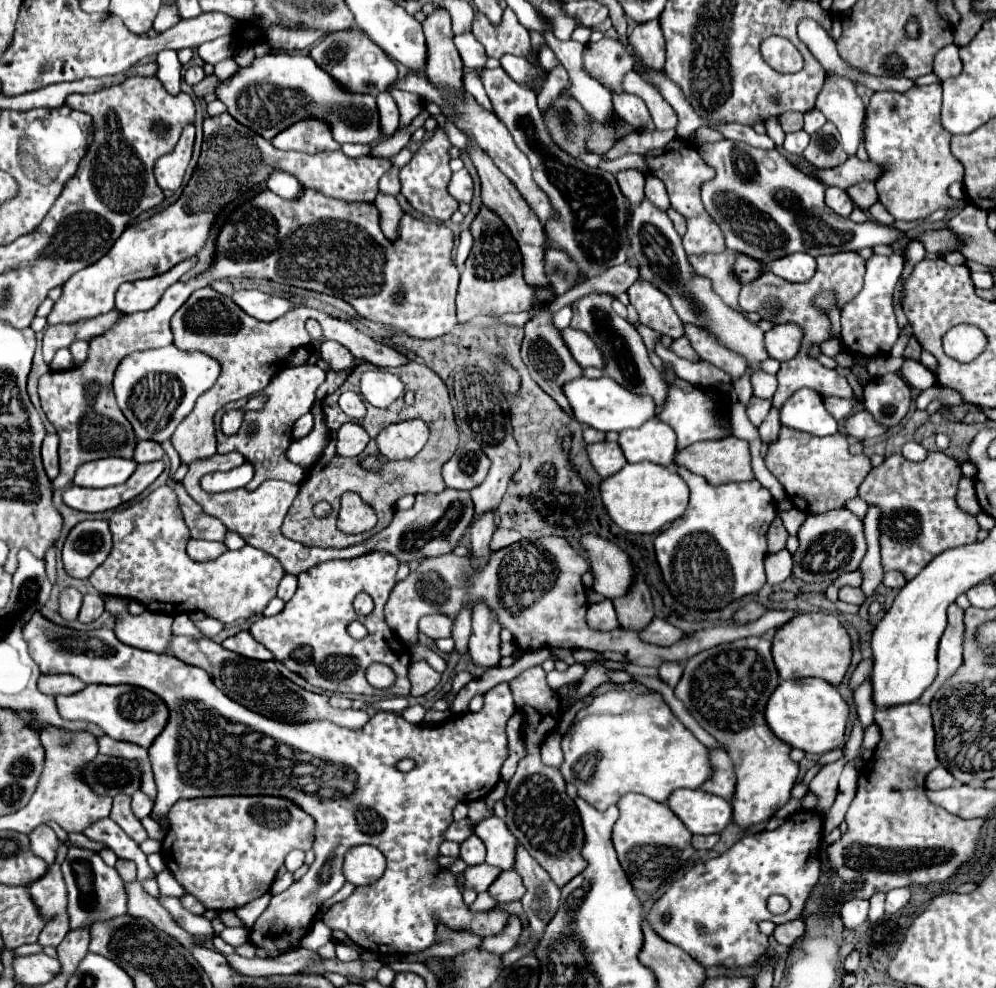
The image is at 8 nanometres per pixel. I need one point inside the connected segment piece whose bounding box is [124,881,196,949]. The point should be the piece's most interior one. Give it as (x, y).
(140, 904)

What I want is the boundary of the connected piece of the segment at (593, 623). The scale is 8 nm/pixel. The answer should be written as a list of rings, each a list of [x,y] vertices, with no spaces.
[[[610,599],[590,605],[588,613],[586,613],[586,623],[588,623],[588,627],[594,627],[596,631],[614,631],[620,627]]]

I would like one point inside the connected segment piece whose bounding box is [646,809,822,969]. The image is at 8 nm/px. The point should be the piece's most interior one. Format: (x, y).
(712, 913)

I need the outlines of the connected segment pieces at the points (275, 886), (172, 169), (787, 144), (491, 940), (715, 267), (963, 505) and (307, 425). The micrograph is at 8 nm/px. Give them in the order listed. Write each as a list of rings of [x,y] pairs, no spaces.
[[[286,872],[281,878],[276,878],[274,883],[272,884],[272,887],[270,889],[270,893],[272,895],[276,895],[279,893],[282,893],[290,885],[294,882],[293,880],[293,874],[290,872]]]
[[[188,125],[184,127],[176,149],[156,161],[154,175],[156,175],[156,183],[162,189],[176,191],[182,185],[186,167],[192,157],[192,149],[194,149],[194,125]]]
[[[796,131],[796,133],[788,133],[786,141],[784,141],[784,151],[790,155],[802,155],[802,151],[808,147],[808,133],[806,131]]]
[[[512,915],[510,919],[508,919],[508,925],[506,925],[506,929],[502,931],[502,935],[482,939],[480,949],[488,951],[488,953],[492,953],[492,955],[502,955],[502,953],[506,953],[506,951],[510,951],[510,949],[516,947],[516,941],[518,941],[518,937],[520,937],[520,929],[522,929],[521,920],[517,916]]]
[[[722,251],[714,255],[688,255],[690,267],[696,275],[708,277],[712,281],[712,287],[716,295],[734,311],[746,315],[738,305],[738,293],[740,293],[740,281],[736,279],[736,271],[732,271],[732,263],[736,263],[736,255]]]
[[[968,477],[960,479],[956,503],[958,503],[960,509],[964,509],[970,515],[978,515],[980,513],[980,505],[978,505],[978,499],[976,499],[976,491],[974,491],[972,479],[968,479]]]
[[[308,413],[308,415],[304,415],[304,417],[300,417],[298,419],[298,425],[296,425],[296,431],[294,431],[294,439],[300,439],[300,437],[304,437],[304,435],[308,435],[310,433],[310,429],[312,429],[312,415]]]

